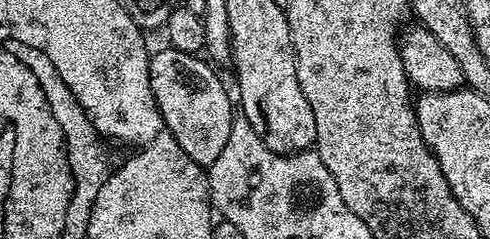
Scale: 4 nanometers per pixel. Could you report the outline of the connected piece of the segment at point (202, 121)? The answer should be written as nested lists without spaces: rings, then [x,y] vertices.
[[[173,48],[165,49],[155,49],[150,55],[152,96],[156,96],[160,116],[164,116],[168,132],[176,136],[176,144],[180,144],[180,148],[184,148],[185,154],[192,156],[198,166],[209,168],[224,149],[228,132],[232,132],[236,106],[231,91],[230,94],[226,91],[225,84],[214,71],[217,69],[205,57]]]

